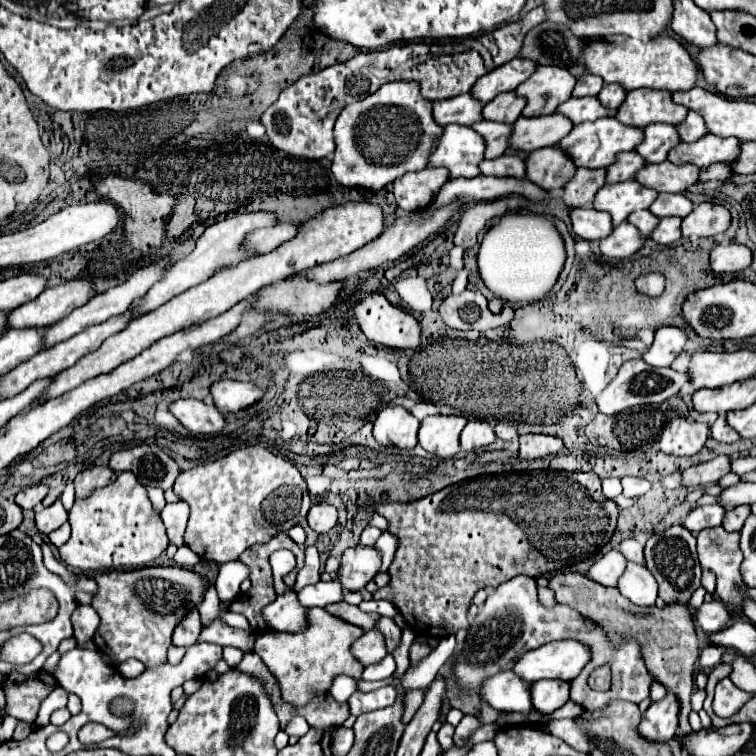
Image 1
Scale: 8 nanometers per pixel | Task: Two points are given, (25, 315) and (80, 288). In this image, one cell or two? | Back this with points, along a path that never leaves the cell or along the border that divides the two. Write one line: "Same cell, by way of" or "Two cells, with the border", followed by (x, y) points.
Same cell, by way of (53, 310)

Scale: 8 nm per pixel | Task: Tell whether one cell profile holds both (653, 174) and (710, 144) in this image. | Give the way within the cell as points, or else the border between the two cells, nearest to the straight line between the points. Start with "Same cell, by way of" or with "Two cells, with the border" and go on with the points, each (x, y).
Two cells, with the border (667, 160), (677, 165), (684, 165), (690, 163), (700, 168)

